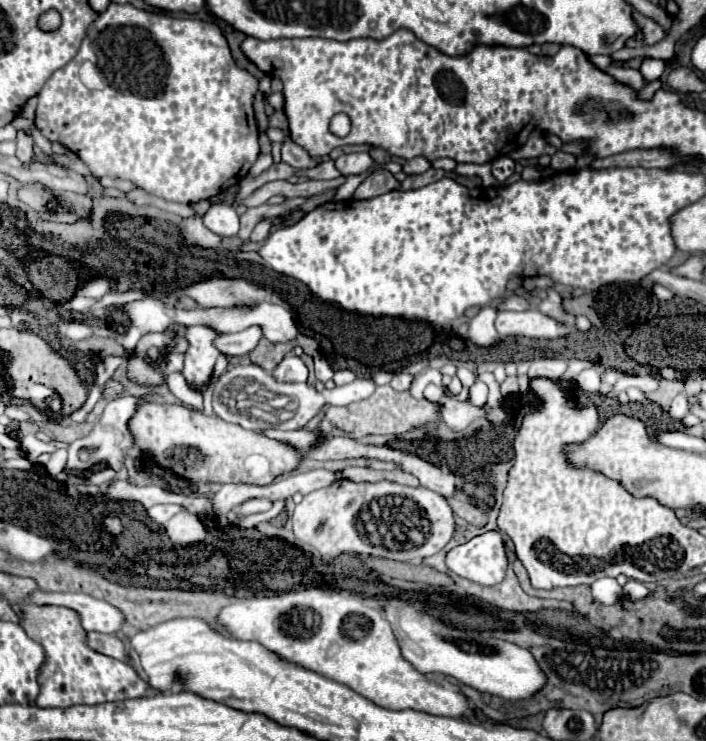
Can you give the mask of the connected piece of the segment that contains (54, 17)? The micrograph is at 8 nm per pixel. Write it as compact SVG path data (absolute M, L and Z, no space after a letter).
M47 11L47 13L39 19L39 25L41 25L41 29L51 31L51 29L57 29L57 27L59 27L59 21L61 21L61 17L59 17L57 11Z

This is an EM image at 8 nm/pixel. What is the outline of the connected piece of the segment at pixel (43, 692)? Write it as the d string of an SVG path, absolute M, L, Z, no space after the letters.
M35 603L13 605L13 611L17 613L19 625L25 629L25 633L45 649L45 661L41 663L37 673L37 707L45 709L71 705L99 705L145 697L153 691L153 687L145 683L129 663L101 655L87 645L87 631L83 629L77 611L69 607Z

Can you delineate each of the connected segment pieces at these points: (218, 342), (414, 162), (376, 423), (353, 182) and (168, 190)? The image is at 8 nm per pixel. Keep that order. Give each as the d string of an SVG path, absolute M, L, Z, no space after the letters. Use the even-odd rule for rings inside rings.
M251 327L245 329L241 333L231 333L231 335L221 335L213 341L213 345L219 349L219 353L229 355L229 357L245 357L261 339L263 335L259 333L259 329Z
M415 157L403 165L403 171L407 175L419 175L419 173L425 173L429 167L431 167L431 163L425 157Z
M389 385L377 387L377 391L363 401L345 405L345 407L329 407L323 421L321 421L321 433L323 435L351 435L351 437L365 437L373 433L405 433L413 427L425 425L429 421L435 421L439 415L435 407L427 399L415 399L409 391L393 391Z
M365 173L363 175L351 175L347 177L347 180L337 191L335 191L335 199L337 201L347 201L352 199L357 185L363 181L363 177L367 177Z
M109 5L109 9L105 13L99 15L97 21L93 21L89 25L87 37L85 37L80 47L77 57L74 57L65 69L55 71L45 81L41 93L39 93L39 101L37 101L37 117L35 117L35 125L37 129L43 133L43 137L47 137L49 141L61 143L63 147L67 147L69 151L77 153L79 159L83 163L89 165L91 173L95 177L119 177L119 179L129 179L135 185L139 185L141 189L145 189L147 193L159 195L167 201L177 201L177 203L197 203L201 199L209 199L213 195L223 193L225 189L229 189L231 185L239 183L251 169L251 165L257 161L259 155L259 131L257 131L257 123L255 123L255 115L253 115L253 97L257 93L259 81L249 75L247 71L239 69L231 57L229 45L221 33L221 29L215 23L209 21L201 21L201 19L193 19L193 17L169 17L169 15L159 15L159 13L147 13L141 11L133 5ZM93 55L101 55L107 57L107 67L119 75L117 77L117 87L115 85L105 85L103 91L91 91L83 85L83 81L79 79L79 67L83 61L87 61Z

